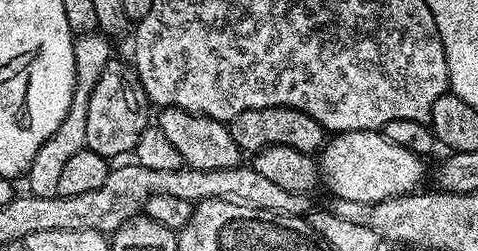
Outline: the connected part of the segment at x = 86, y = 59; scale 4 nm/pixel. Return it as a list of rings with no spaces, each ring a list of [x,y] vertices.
[[[101,33],[80,35],[74,41],[74,56],[76,57],[76,86],[72,93],[72,105],[68,105],[68,115],[64,121],[60,121],[60,127],[44,145],[32,157],[32,165],[26,171],[24,182],[25,190],[36,197],[56,197],[60,189],[60,176],[66,166],[66,162],[76,153],[86,150],[86,138],[88,137],[88,97],[92,97],[92,89],[96,81],[100,81],[100,73],[104,73],[104,65],[112,57],[111,40]]]

